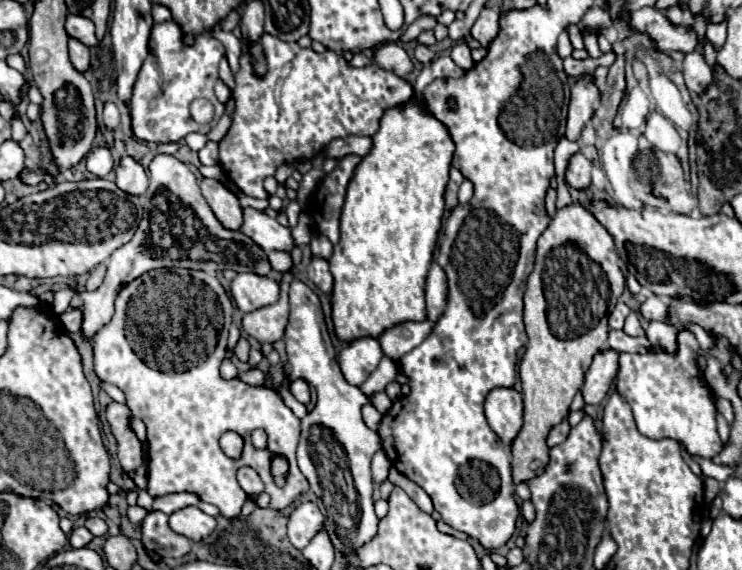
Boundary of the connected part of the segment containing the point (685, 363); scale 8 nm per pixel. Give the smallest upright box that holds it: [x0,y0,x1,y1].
[616,332,722,458]

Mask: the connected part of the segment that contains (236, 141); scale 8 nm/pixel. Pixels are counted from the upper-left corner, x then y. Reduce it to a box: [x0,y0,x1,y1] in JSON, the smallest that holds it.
[218,34,412,200]

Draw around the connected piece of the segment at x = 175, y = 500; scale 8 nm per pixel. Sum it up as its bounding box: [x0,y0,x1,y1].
[152,492,200,514]

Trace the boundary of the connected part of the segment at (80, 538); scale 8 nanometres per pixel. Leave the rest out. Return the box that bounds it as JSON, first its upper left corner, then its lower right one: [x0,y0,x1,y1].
[68,526,94,548]

